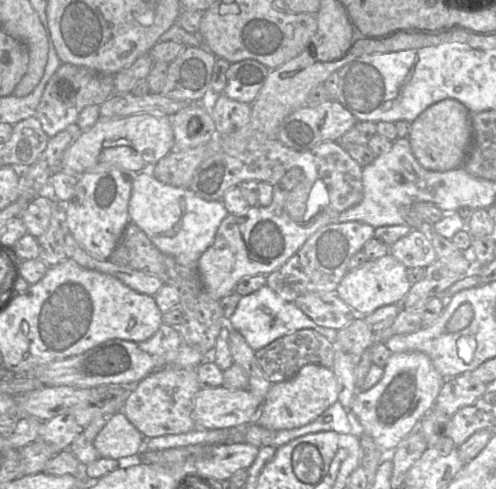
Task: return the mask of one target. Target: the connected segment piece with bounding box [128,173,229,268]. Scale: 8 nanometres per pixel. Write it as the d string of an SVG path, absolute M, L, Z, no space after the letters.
M139 173L133 179L128 213L130 223L137 225L159 251L172 256L182 266L195 268L201 255L213 244L221 222L229 214L223 201L206 201L189 188L164 184L148 173Z

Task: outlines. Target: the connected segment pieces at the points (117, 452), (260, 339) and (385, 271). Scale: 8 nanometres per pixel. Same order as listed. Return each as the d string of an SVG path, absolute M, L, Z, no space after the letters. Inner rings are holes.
M119 411L107 418L93 445L99 457L116 459L119 464L124 464L138 456L145 440L124 413Z
M267 285L240 298L235 312L228 320L228 326L238 331L254 351L260 350L278 338L302 329L313 329L335 344L339 331L315 324L294 302L283 300Z
M390 253L368 260L356 269L349 270L339 283L336 293L359 316L367 316L376 309L397 304L400 305L411 287L407 278L407 268Z

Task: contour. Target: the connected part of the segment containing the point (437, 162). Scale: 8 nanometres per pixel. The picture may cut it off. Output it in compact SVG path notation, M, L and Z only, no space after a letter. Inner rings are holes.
M444 99L429 106L411 122L407 138L413 155L423 168L435 172L459 168L466 160L472 142L471 113L459 101Z

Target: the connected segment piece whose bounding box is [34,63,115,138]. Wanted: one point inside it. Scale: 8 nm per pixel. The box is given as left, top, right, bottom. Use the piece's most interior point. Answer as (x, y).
(71, 88)

